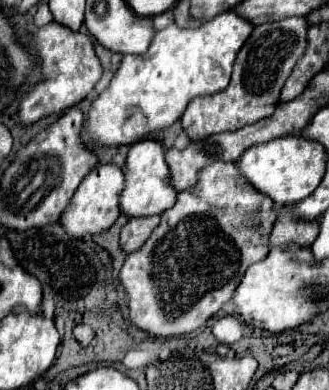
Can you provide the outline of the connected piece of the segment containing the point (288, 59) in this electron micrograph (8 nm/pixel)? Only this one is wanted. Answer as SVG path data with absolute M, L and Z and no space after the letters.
M287 17L283 21L257 25L235 59L233 77L227 89L215 95L195 97L187 105L181 117L181 123L187 135L193 141L201 141L209 135L223 133L223 131L237 131L257 119L265 119L273 115L279 101L279 93L287 77L291 75L293 67L297 65L297 61L303 57L307 49L307 29L309 25L305 17Z

